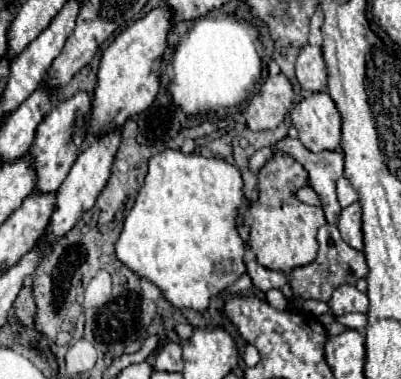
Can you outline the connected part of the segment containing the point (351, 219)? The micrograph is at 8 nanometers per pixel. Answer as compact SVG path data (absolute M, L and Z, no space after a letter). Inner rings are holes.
M353 203L341 211L339 217L339 231L347 245L353 249L363 249L363 231L361 231L361 205Z

